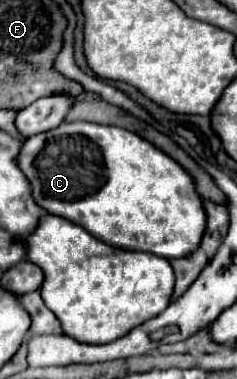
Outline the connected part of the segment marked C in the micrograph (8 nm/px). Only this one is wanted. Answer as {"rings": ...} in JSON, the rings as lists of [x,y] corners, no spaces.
{"rings":[[[62,122],[54,130],[26,138],[16,162],[28,178],[38,206],[42,206],[48,214],[62,216],[82,226],[86,232],[110,246],[150,252],[166,260],[188,256],[194,248],[198,248],[206,212],[194,188],[194,180],[190,180],[190,174],[180,164],[174,164],[170,156],[158,152],[154,144],[134,136],[132,132],[90,122]]]}

